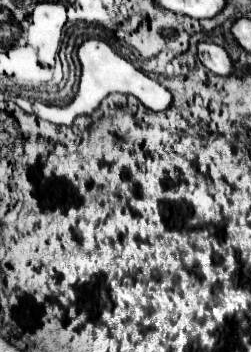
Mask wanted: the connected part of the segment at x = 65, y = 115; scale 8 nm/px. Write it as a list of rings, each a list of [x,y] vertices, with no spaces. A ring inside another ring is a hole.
[[[86,39],[78,49],[78,59],[82,65],[82,79],[80,79],[78,93],[72,99],[72,103],[68,103],[66,107],[54,107],[54,105],[44,105],[38,101],[32,103],[28,99],[18,99],[18,105],[26,113],[32,113],[44,121],[54,123],[54,125],[66,125],[66,127],[74,125],[76,117],[80,117],[80,115],[92,115],[98,109],[98,105],[102,103],[102,99],[106,99],[112,93],[128,93],[128,95],[140,97],[142,105],[146,105],[150,111],[166,111],[172,107],[172,93],[164,85],[160,85],[158,81],[154,81],[140,69],[136,69],[130,61],[126,61],[124,57],[114,53],[114,49],[106,41]]]

